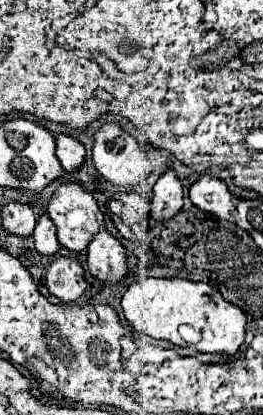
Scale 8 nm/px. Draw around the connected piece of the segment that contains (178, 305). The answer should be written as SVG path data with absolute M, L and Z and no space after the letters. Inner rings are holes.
M142 278L128 286L128 292L122 296L122 308L126 320L136 328L136 332L156 340L168 340L174 346L188 346L188 342L178 334L180 324L192 324L200 332L202 340L198 342L198 352L234 356L244 342L244 312L226 302L222 294L208 284L196 284L180 278Z

